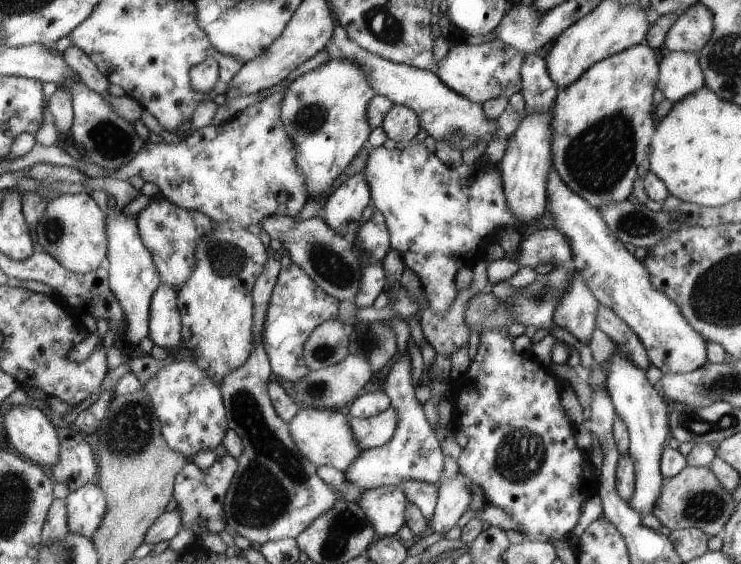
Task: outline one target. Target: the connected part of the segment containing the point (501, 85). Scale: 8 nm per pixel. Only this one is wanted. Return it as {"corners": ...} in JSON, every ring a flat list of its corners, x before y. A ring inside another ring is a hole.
{"corners":[[453,38,450,42,446,57,434,64,433,71,451,90,480,105,498,96,508,99,523,90,522,67,527,58,523,51,515,50,496,38,492,42,472,46,455,42]]}

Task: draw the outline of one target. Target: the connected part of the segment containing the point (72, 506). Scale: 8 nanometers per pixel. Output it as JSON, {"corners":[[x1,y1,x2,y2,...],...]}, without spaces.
{"corners":[[98,481,87,484,72,492,66,500,71,532,93,540,109,510,109,499,102,485]]}

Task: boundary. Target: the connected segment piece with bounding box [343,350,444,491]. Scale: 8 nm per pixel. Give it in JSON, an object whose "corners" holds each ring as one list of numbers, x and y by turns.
{"corners":[[406,350,406,353,393,362,384,382,383,391,390,397,391,406,396,409,400,418,394,436,386,445,363,450,355,462,343,470,345,480,364,491,384,485,400,486,403,480,412,479,436,484,444,479,443,447,424,416,424,404,416,399,411,368,411,357]]}

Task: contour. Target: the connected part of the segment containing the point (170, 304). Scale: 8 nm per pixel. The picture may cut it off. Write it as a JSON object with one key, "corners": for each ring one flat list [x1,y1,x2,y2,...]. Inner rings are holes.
{"corners":[[159,283,151,298,151,342,165,349,174,349,181,343,181,316,177,290,169,284]]}

